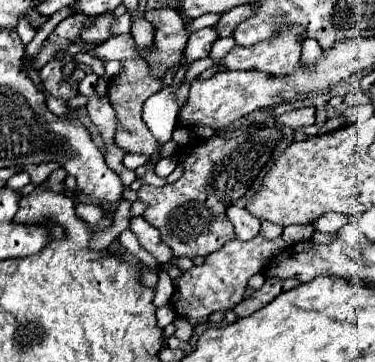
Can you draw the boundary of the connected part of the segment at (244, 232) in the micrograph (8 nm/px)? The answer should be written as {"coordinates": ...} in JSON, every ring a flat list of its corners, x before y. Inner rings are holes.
{"coordinates":[[230,205,226,209,226,217,232,221,232,225,236,227,236,235,238,239,252,239,258,231,260,231,260,221,254,219,244,207,238,205]]}

